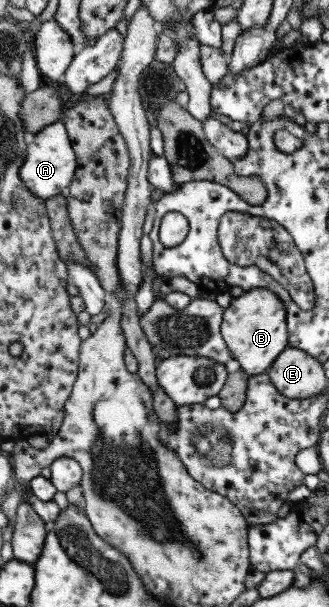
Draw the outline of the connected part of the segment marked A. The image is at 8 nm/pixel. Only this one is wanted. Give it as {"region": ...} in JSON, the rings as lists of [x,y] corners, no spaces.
{"region":[[[57,120],[28,137],[23,164],[19,167],[19,178],[33,196],[46,200],[65,191],[71,184],[75,167],[76,158],[69,137],[62,121]]]}

